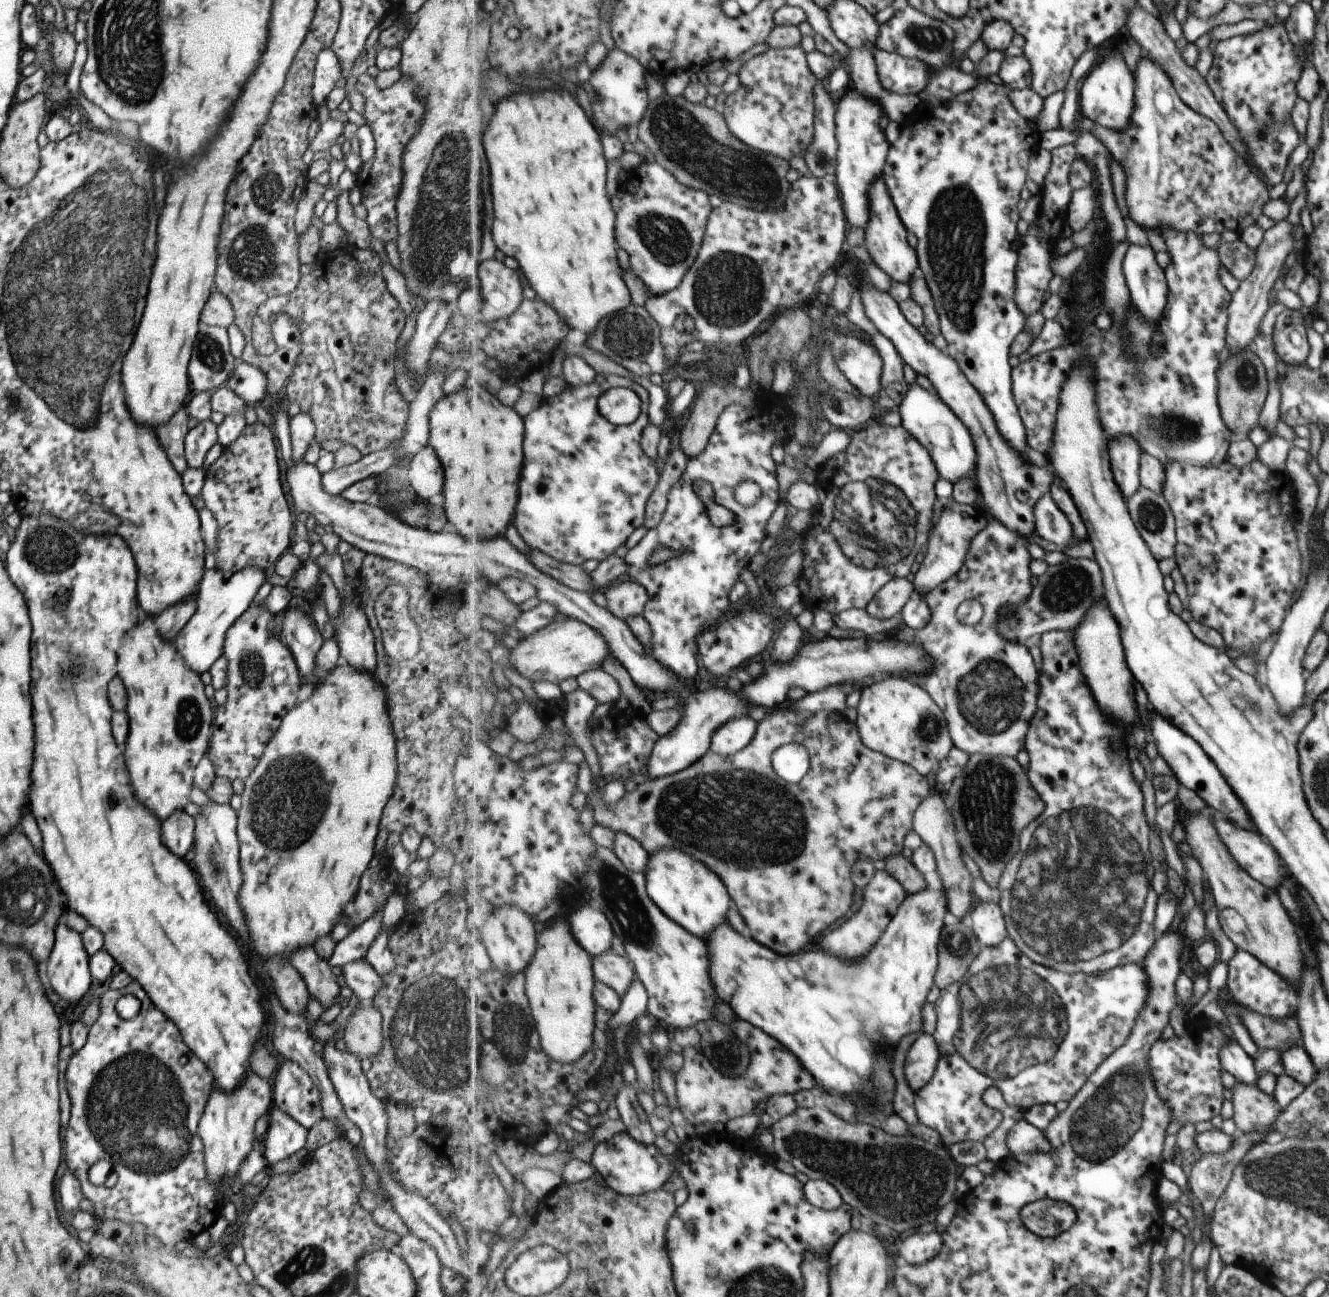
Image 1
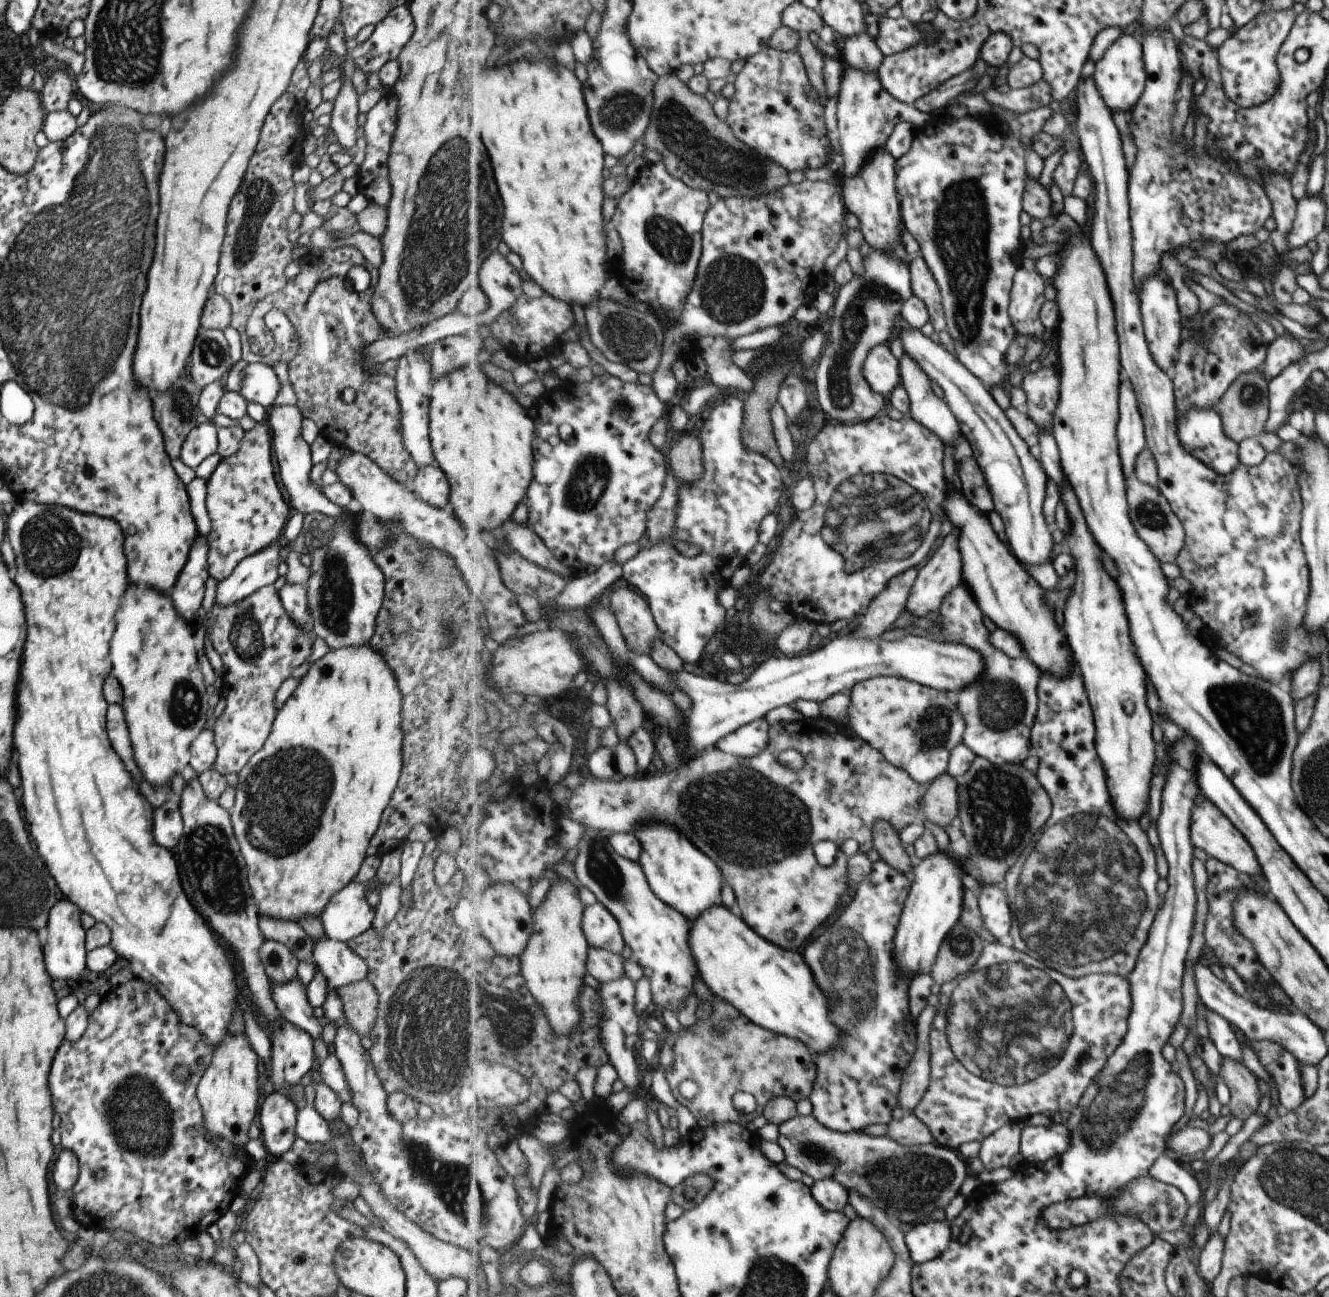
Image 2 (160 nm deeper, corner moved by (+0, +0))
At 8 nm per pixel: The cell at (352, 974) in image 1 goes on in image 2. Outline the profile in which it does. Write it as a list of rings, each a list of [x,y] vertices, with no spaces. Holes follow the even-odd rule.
[[[327,937],[312,940],[310,960],[324,976],[329,989],[366,978],[363,960],[341,941]]]

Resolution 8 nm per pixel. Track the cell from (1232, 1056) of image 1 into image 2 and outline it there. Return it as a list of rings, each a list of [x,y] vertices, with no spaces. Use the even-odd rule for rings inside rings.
[[[1206,1008],[1205,1024],[1208,1039],[1214,1042],[1217,1052],[1222,1057],[1241,1062],[1241,1046],[1230,1029],[1229,1023],[1219,1013]]]

